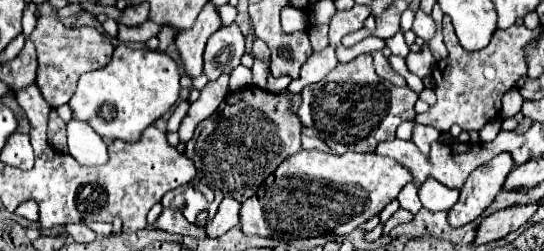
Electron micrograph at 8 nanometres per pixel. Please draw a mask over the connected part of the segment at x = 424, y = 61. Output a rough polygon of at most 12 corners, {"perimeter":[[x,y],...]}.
{"perimeter":[[426,43],[422,53],[410,53],[408,71],[420,79],[432,73],[434,59]]}

